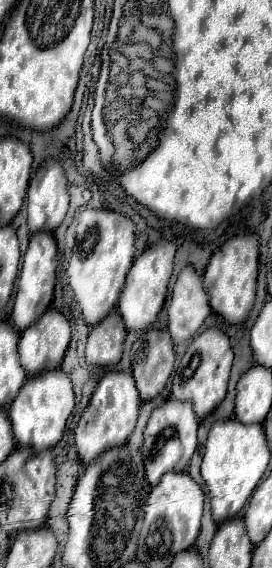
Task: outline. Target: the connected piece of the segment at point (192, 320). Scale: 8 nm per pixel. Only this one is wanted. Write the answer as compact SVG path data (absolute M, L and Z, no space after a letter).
M188 265L178 275L168 307L168 331L174 345L190 341L208 315L210 303L202 287L202 277L194 271L194 267Z

